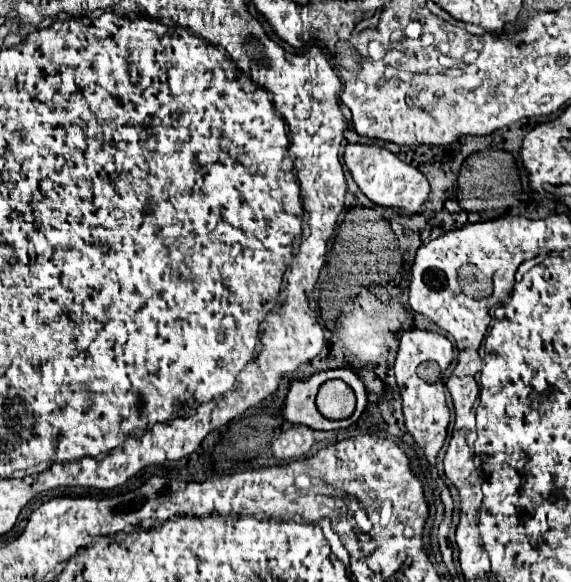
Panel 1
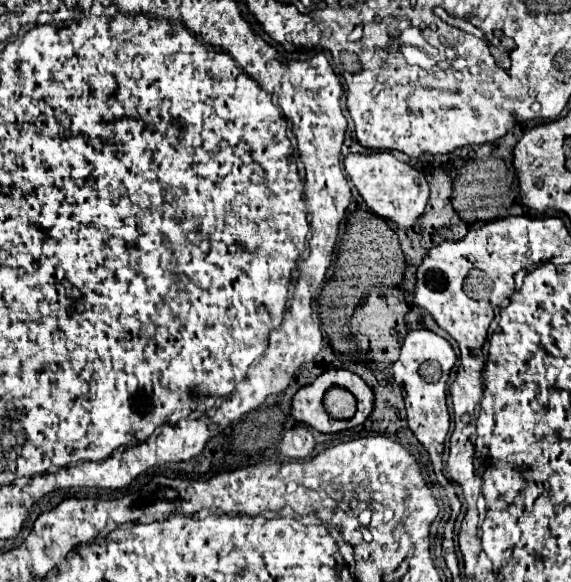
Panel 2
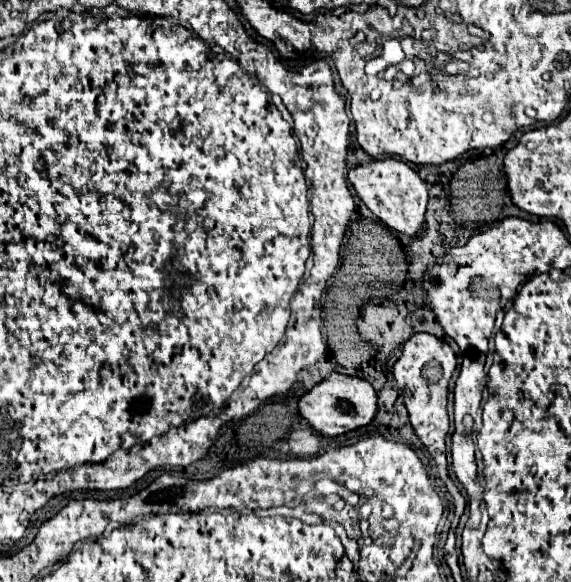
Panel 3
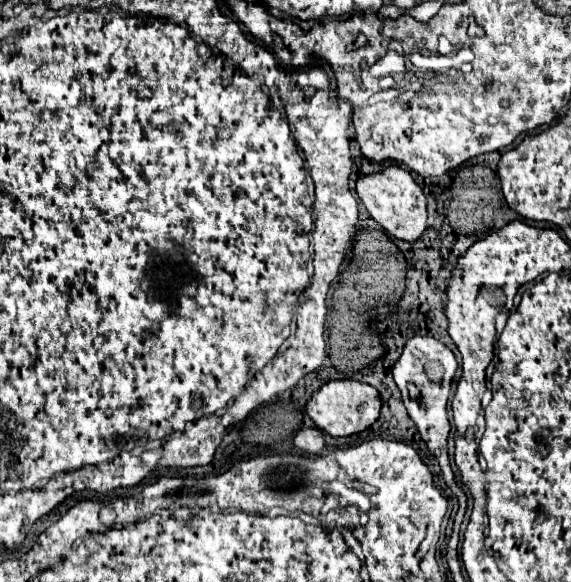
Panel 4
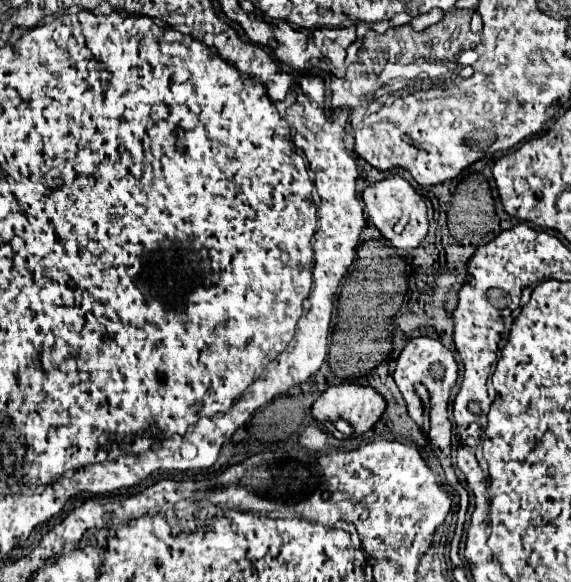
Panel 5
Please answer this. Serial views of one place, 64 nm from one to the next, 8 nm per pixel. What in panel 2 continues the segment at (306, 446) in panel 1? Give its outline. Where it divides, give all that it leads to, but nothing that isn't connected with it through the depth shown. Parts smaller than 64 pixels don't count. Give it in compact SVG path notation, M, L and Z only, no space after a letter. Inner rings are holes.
M298 426L298 428L290 428L284 432L278 452L288 458L306 458L312 454L314 446L316 442L314 442L312 432L304 426Z

